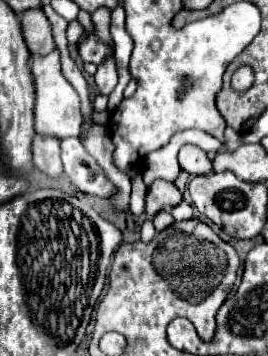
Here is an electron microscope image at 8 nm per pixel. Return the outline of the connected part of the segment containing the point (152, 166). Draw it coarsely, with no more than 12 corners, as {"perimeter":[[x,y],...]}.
{"perimeter":[[197,129],[176,133],[167,145],[145,157],[143,183],[175,183],[178,152],[185,144],[206,153],[223,147]]}

